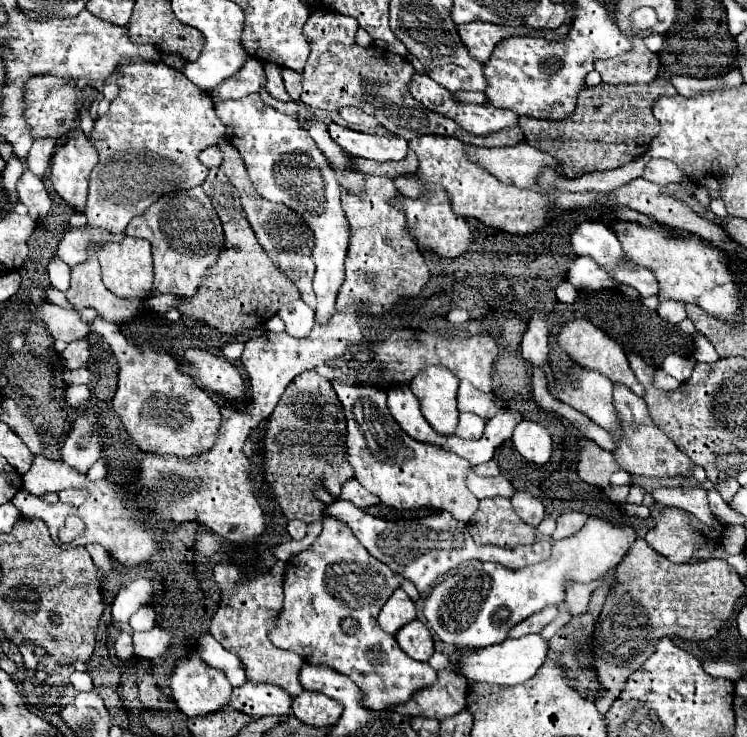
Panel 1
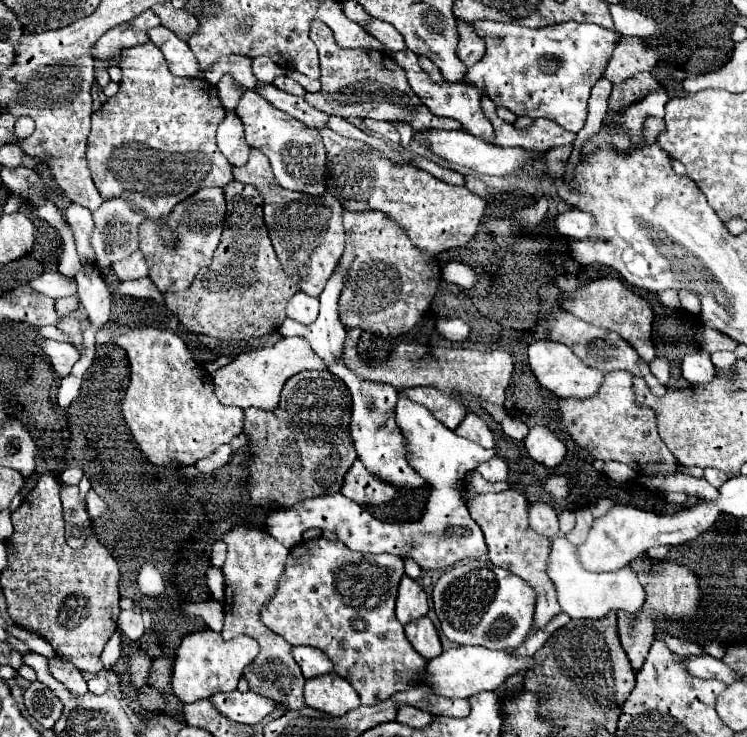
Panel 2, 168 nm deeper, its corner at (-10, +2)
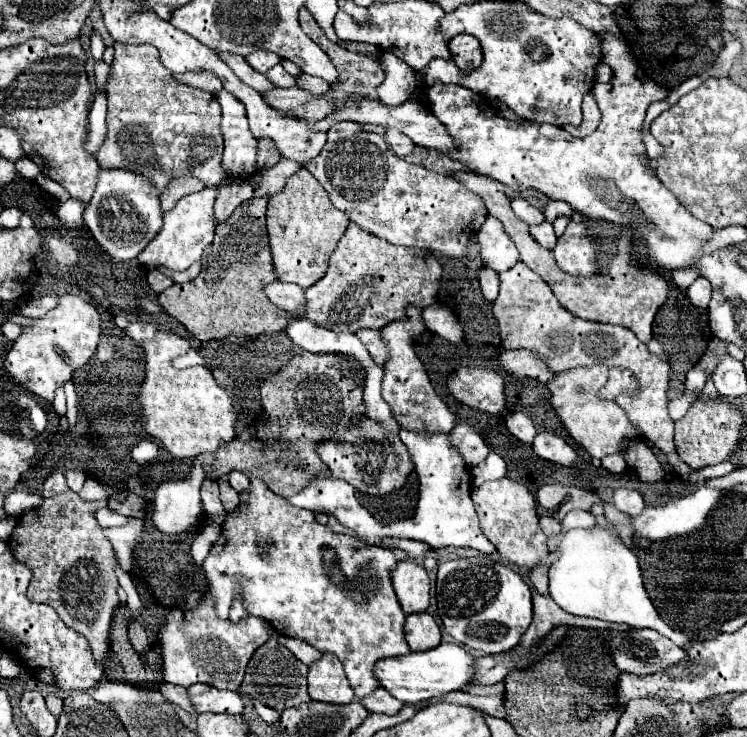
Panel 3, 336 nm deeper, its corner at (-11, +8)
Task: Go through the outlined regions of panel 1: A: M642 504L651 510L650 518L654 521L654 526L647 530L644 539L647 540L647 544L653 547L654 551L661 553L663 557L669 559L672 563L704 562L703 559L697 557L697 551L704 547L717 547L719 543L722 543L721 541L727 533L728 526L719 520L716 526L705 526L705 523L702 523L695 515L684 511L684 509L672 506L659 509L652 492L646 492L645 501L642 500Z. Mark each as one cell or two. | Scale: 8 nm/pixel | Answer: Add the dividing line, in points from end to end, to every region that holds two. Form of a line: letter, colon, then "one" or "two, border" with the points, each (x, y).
A: one

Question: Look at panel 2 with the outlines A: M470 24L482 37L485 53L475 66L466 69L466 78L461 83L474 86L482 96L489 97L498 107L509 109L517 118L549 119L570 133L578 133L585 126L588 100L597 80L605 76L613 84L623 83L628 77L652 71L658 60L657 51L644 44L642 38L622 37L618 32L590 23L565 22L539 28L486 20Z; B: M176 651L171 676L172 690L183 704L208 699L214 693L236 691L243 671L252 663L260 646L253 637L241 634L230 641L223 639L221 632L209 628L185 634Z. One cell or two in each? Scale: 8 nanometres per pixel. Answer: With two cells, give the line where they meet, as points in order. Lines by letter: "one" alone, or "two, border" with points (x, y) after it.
A: two, border (623, 37), (614, 46), (611, 58), (603, 71), (604, 75)
B: one

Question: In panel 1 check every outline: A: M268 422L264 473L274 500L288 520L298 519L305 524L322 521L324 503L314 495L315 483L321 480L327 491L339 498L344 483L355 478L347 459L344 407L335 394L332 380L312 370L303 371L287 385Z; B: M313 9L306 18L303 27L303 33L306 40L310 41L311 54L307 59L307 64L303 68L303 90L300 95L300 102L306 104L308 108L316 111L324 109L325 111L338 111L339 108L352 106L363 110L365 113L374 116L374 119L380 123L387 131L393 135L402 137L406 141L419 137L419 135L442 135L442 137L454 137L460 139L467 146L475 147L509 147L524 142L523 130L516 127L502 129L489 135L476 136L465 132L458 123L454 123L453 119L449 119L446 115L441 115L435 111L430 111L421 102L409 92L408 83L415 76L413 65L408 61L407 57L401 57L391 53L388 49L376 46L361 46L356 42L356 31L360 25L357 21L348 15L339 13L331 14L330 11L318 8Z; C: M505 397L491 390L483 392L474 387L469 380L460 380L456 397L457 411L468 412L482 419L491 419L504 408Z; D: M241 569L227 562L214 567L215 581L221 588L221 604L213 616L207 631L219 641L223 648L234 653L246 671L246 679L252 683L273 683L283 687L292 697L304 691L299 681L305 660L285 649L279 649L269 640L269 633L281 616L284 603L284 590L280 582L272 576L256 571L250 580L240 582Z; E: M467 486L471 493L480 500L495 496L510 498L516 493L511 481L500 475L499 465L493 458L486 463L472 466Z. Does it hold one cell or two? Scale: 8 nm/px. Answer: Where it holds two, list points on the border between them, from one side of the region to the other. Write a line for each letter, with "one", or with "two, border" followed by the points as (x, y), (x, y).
A: one
B: one
C: one
D: one
E: two, border (472, 473), (481, 476), (499, 475)

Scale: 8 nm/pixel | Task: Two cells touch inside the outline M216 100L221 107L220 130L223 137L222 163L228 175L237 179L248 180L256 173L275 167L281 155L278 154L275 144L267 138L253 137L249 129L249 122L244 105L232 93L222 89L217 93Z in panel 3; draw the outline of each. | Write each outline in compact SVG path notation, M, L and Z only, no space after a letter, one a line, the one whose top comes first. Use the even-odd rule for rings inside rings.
M226 89L215 96L221 107L224 169L231 177L248 180L257 173L257 138L249 129L247 113L241 101Z
M267 138L257 139L257 159L255 162L257 173L275 167L281 155L275 144Z

